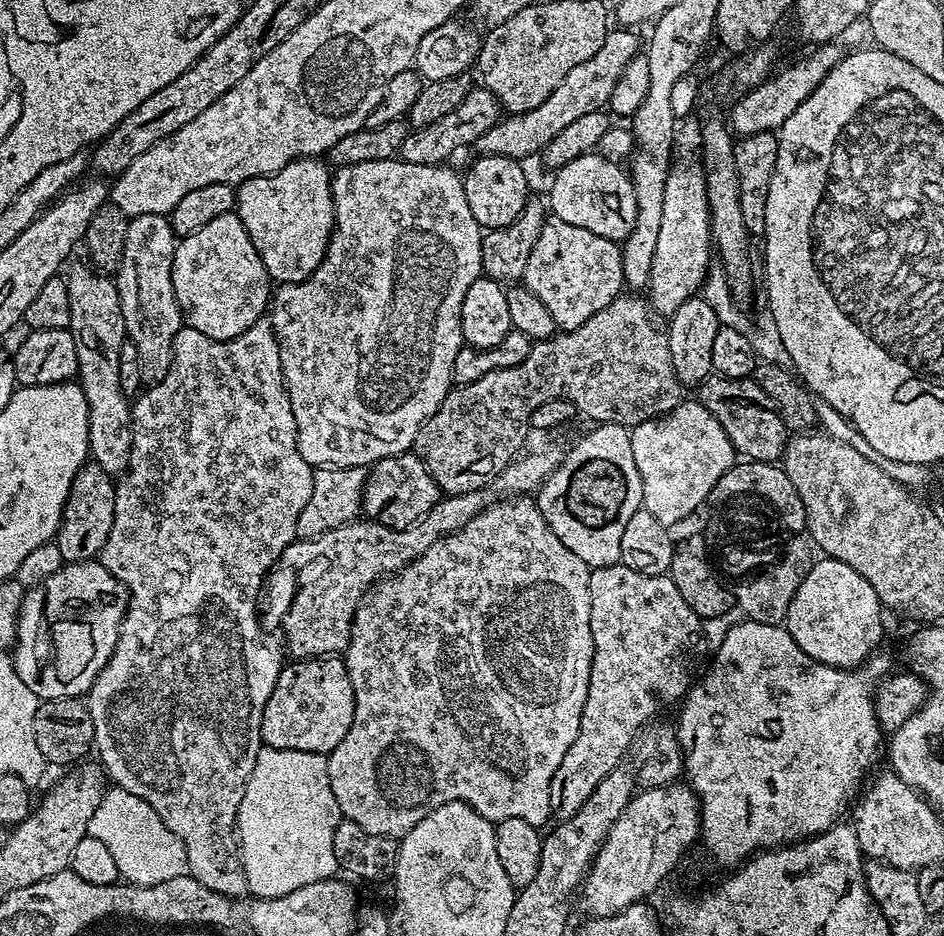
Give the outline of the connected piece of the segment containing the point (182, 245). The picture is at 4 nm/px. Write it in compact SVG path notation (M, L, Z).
M235 211L221 214L214 222L206 222L202 230L177 243L172 277L174 298L178 298L183 323L206 334L206 338L238 338L269 311L268 271L262 266L262 258L258 250L254 250L254 242L250 242L250 234Z

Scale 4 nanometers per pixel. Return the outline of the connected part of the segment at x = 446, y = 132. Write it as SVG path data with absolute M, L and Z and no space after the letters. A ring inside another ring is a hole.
M473 86L466 98L462 98L462 103L458 105L458 110L454 110L454 114L446 114L446 118L438 118L438 122L409 134L406 142L402 142L398 153L399 159L415 164L443 165L450 161L448 159L459 148L464 148L467 144L468 147L475 145L476 140L482 138L482 134L486 134L486 130L494 127L501 118L502 109L496 95L483 86Z

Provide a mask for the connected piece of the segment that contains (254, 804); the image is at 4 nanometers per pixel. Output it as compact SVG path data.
M261 747L236 819L240 860L244 864L249 893L258 900L282 898L282 894L298 890L301 884L335 877L338 869L334 858L334 830L341 819L334 790L330 790L327 755L306 750Z

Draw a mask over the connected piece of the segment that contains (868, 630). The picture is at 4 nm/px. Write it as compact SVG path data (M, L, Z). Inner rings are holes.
M820 558L802 578L794 602L790 602L790 610L784 615L783 627L810 658L826 666L855 670L879 649L876 647L884 636L880 612L882 605L874 586L858 570L850 570L846 562Z

